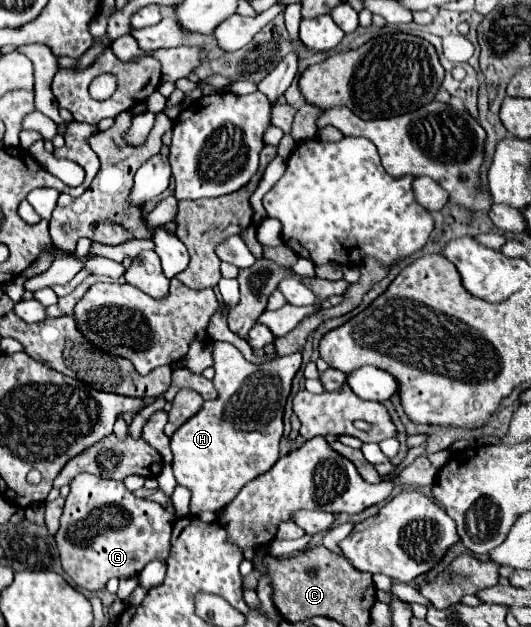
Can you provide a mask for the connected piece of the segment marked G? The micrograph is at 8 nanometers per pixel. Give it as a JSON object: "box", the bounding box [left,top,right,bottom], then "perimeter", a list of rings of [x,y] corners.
{"box":[55,474,175,592],"perimeter":[[[79,474],[71,482],[71,492],[65,500],[61,516],[61,528],[55,534],[63,570],[75,580],[77,586],[87,588],[91,592],[103,590],[109,578],[133,578],[151,560],[165,562],[171,556],[171,522],[175,522],[175,516],[171,512],[167,512],[153,500],[137,498],[123,486],[123,482],[105,480],[91,474]]]}

